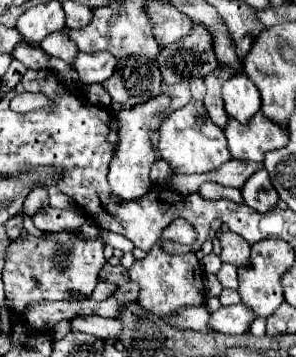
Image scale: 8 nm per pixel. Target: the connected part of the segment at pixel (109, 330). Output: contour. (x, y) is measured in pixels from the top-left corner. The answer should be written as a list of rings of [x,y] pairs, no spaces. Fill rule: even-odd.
[[[98,315],[74,317],[70,321],[70,331],[87,333],[105,341],[119,341],[123,323],[119,319],[105,318]]]

